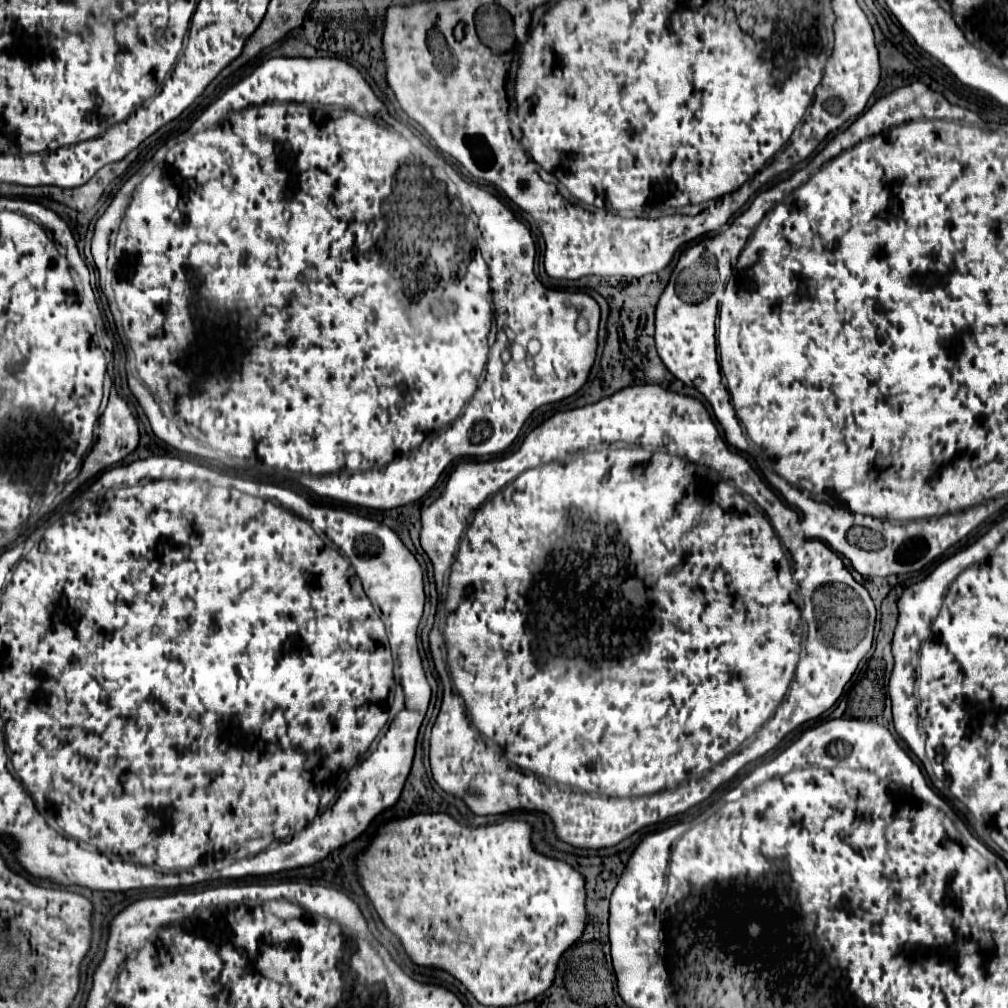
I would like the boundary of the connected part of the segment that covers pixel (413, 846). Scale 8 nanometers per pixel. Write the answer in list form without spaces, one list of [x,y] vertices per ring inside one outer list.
[[[416,813],[416,815],[410,815],[410,817],[392,819],[392,821],[384,823],[384,825],[380,825],[380,829],[376,831],[370,845],[356,857],[358,881],[360,881],[362,889],[364,889],[364,893],[368,895],[368,899],[372,901],[376,913],[380,915],[384,927],[388,931],[392,931],[400,939],[406,955],[412,959],[414,965],[442,969],[442,971],[450,973],[484,1007],[512,1007],[512,1005],[528,1003],[528,1001],[536,999],[538,995],[542,995],[546,989],[550,989],[554,985],[554,979],[558,975],[560,957],[576,941],[580,941],[580,937],[584,935],[586,925],[588,925],[586,879],[584,879],[584,875],[580,871],[576,871],[572,865],[568,865],[568,863],[564,863],[560,859],[546,857],[544,853],[538,853],[534,849],[534,843],[532,843],[532,833],[534,833],[534,827],[528,821],[510,821],[510,819],[502,821],[502,823],[476,827],[476,829],[460,825],[448,813]]]

